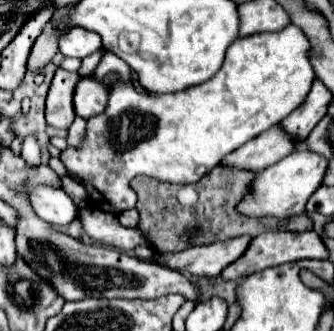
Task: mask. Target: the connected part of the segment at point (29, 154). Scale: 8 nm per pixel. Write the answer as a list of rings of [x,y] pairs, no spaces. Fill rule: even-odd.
[[[26,137],[22,144],[22,155],[30,163],[40,163],[40,145],[36,143],[36,137]]]

